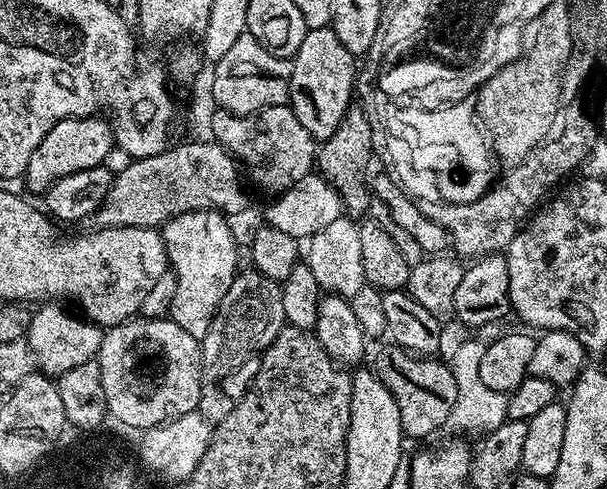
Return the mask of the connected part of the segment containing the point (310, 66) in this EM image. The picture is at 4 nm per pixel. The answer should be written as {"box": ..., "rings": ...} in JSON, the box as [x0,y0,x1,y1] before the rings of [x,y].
{"box":[288,26,359,142],"rings":[[[332,26],[328,28],[311,28],[303,38],[303,46],[291,57],[293,70],[289,87],[288,107],[292,108],[295,118],[311,138],[318,142],[331,138],[339,130],[339,122],[354,103],[355,85],[357,83],[359,64],[339,42]]]}

